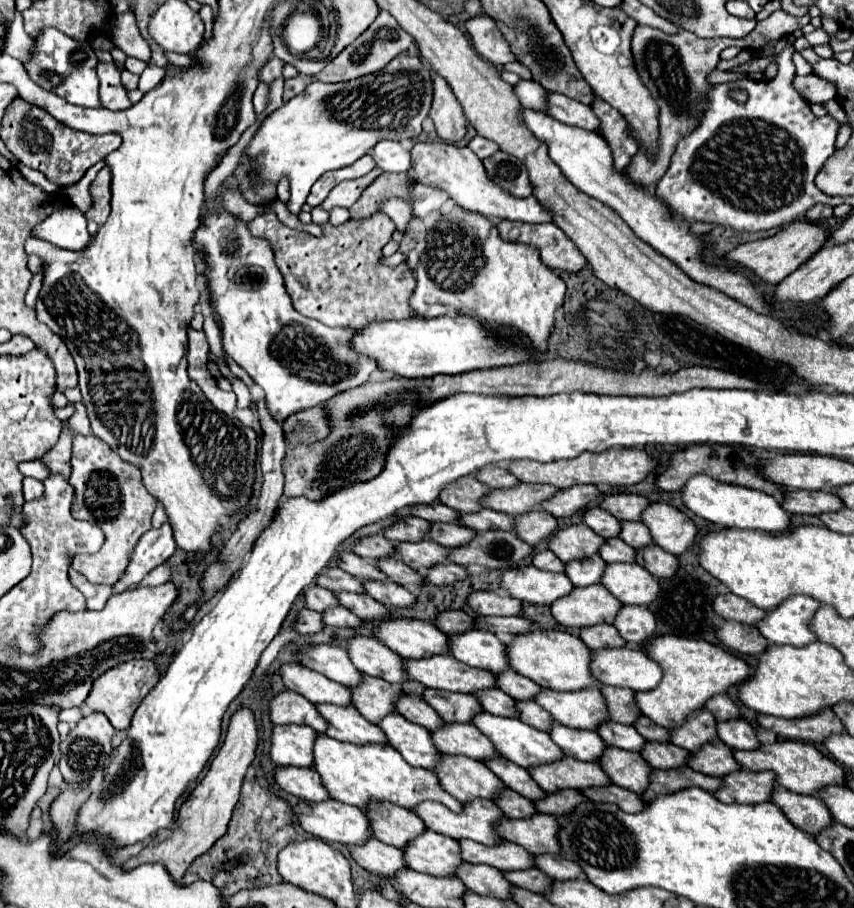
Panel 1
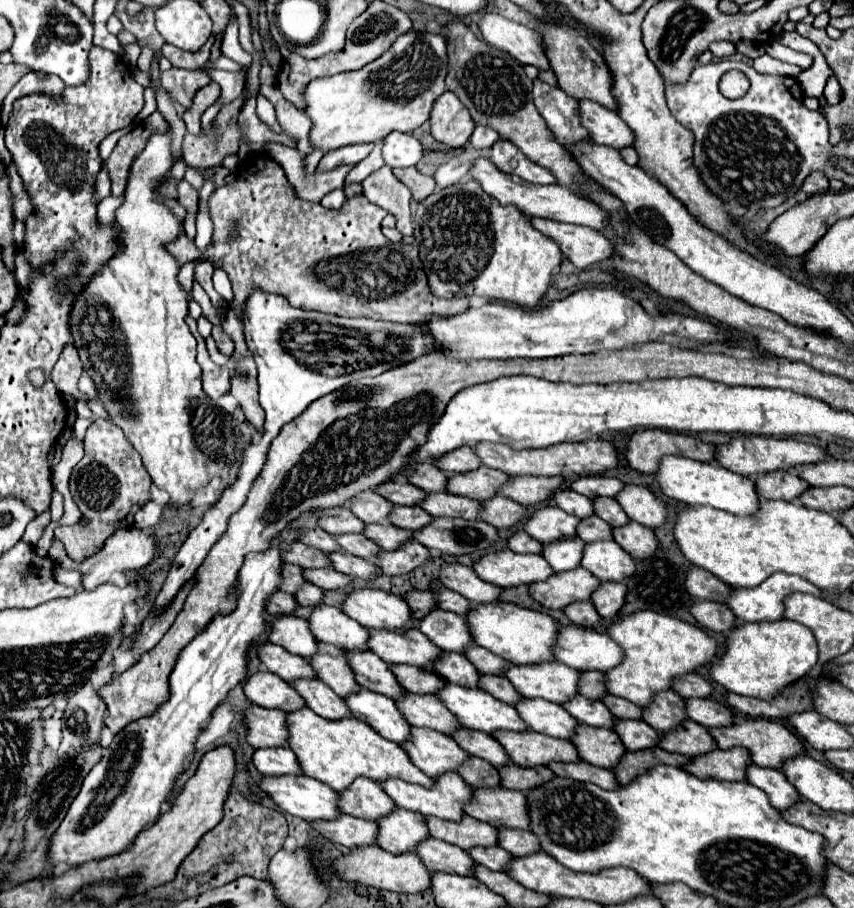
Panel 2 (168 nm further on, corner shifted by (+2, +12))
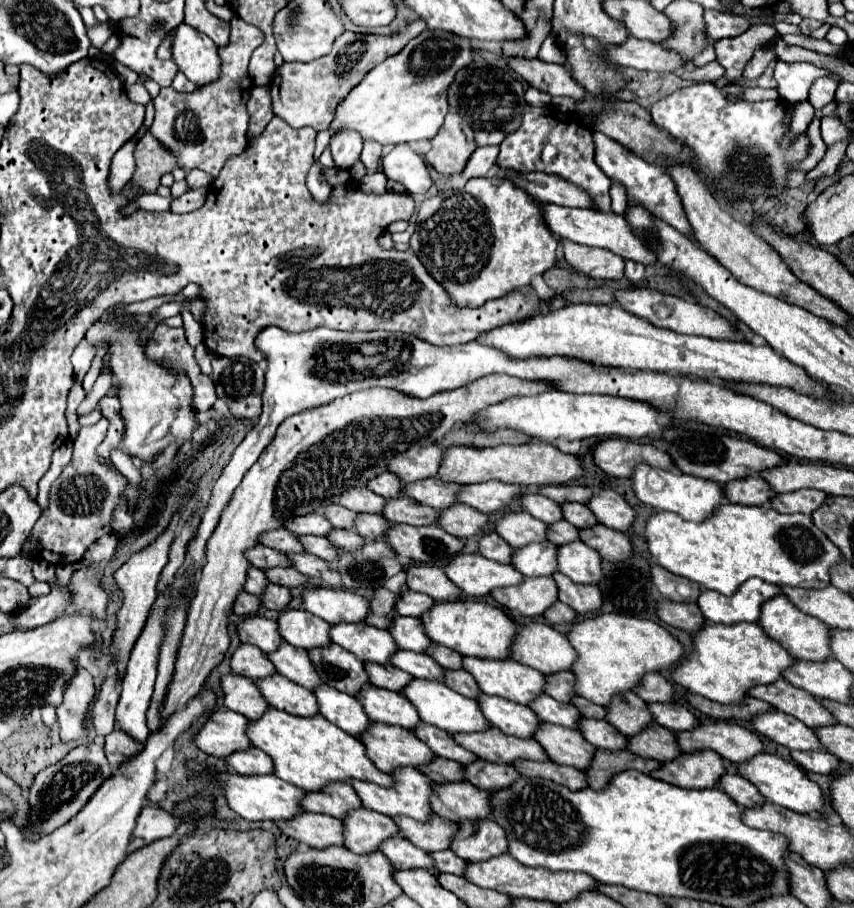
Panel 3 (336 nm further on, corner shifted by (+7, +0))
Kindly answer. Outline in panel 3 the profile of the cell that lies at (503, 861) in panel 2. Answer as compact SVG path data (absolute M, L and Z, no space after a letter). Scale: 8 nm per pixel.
M440 850L440 852L432 852L430 858L434 860L434 866L438 872L450 872L456 876L464 874L466 868L466 860L460 860L456 854L452 854L450 850Z

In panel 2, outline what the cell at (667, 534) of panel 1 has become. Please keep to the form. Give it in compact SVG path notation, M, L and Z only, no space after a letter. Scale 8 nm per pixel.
M625 486L621 490L621 494L617 494L615 498L621 508L627 512L627 516L651 530L663 526L667 522L667 504L657 498L649 488L645 486Z

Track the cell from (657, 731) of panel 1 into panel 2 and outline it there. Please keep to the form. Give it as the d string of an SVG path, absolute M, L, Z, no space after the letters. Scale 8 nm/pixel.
M607 694L603 704L621 720L625 720L625 718L627 720L641 720L643 718L643 708L633 704L633 702L629 702L629 700L625 700L625 698L617 698L617 696Z

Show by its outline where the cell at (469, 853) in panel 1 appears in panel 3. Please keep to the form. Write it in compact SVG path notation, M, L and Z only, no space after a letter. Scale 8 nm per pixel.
M432 814L426 822L418 822L408 816L394 816L392 820L414 846L418 846L426 852L448 850L452 836L456 834L456 824L450 820L444 820L436 814Z

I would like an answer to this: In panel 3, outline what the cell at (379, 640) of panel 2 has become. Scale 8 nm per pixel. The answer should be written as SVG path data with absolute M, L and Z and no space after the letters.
M364 622L358 624L332 624L330 626L332 642L340 644L348 652L352 652L362 662L378 662L388 664L390 656L398 650L388 630L372 628Z

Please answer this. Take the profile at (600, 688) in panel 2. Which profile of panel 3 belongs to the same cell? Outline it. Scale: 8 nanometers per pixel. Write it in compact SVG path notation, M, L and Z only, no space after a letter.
M554 672L546 676L544 692L548 692L552 698L560 702L570 702L570 698L574 696L572 684L574 684L574 676L570 672Z

